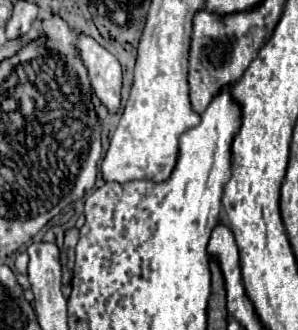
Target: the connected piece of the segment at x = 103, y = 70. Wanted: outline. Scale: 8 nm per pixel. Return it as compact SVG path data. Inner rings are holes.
M78 35L78 49L80 49L82 61L88 69L88 75L98 99L110 113L116 113L120 109L120 99L122 99L120 61L116 61L112 53L108 53L104 47L92 41L92 37Z

